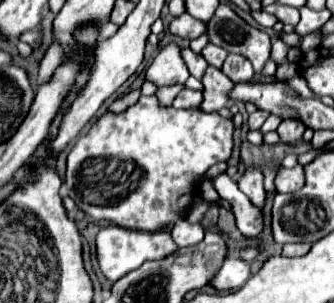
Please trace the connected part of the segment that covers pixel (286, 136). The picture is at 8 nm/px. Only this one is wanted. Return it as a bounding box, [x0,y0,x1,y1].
[278,120,304,144]

